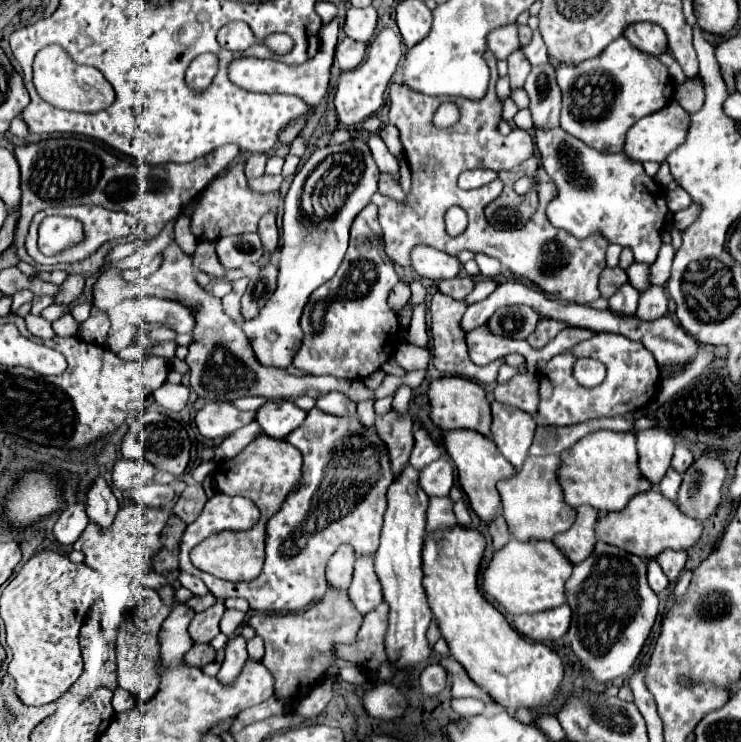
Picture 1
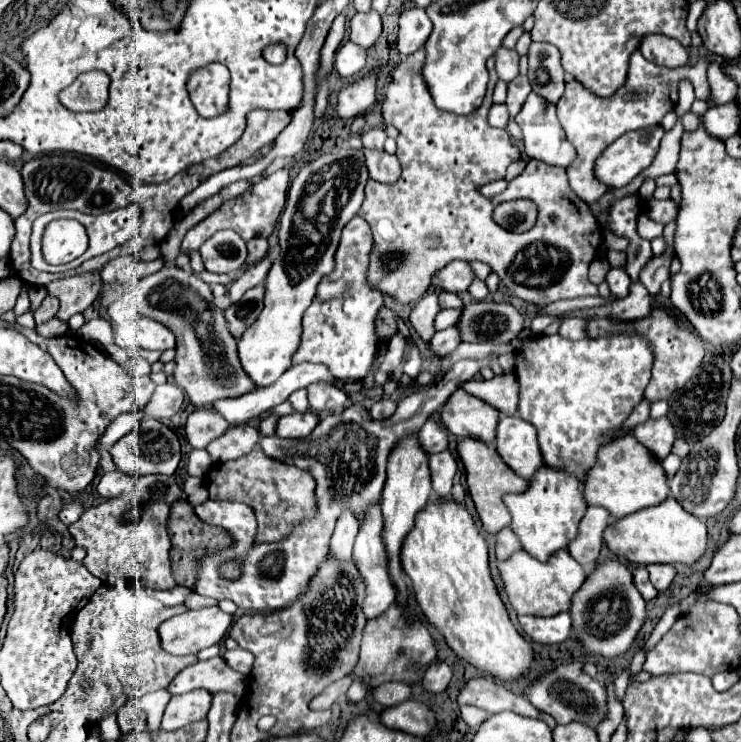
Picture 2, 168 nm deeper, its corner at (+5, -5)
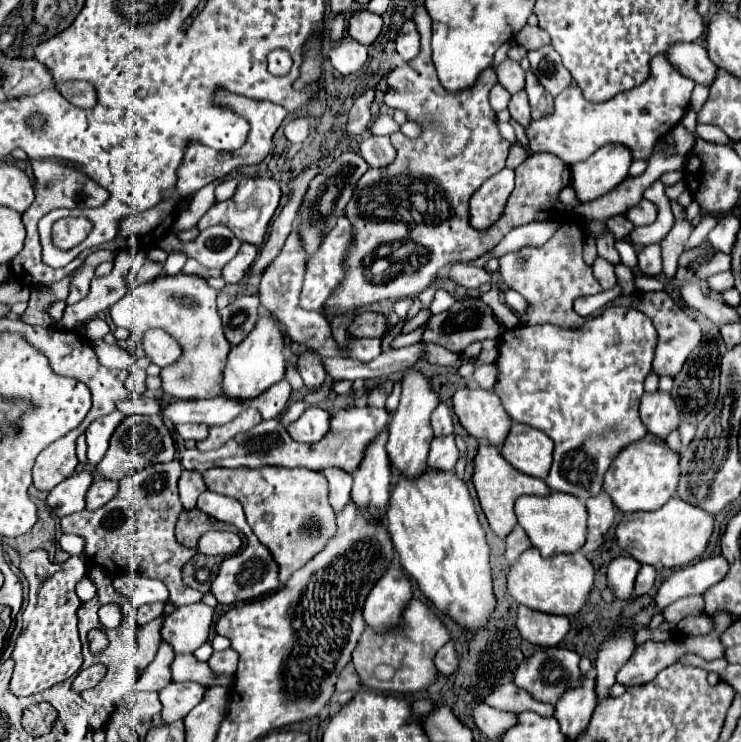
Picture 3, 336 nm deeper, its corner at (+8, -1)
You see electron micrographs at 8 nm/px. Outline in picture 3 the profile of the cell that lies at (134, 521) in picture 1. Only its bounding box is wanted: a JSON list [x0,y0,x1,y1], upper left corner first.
[62,459,202,607]

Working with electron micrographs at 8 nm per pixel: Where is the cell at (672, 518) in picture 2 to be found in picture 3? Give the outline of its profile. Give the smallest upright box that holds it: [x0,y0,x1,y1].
[616,497,714,567]

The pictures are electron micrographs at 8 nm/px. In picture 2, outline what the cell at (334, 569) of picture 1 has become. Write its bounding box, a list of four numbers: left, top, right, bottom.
[331,509,359,559]

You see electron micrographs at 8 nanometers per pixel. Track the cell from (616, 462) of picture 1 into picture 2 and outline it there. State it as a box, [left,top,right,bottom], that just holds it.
[583,435,669,519]

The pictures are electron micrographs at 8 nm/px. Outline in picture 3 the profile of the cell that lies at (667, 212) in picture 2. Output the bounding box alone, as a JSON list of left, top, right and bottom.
[626,199,656,225]

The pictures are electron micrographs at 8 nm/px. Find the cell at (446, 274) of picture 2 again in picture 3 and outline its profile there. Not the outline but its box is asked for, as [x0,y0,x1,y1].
[450,263,492,289]

